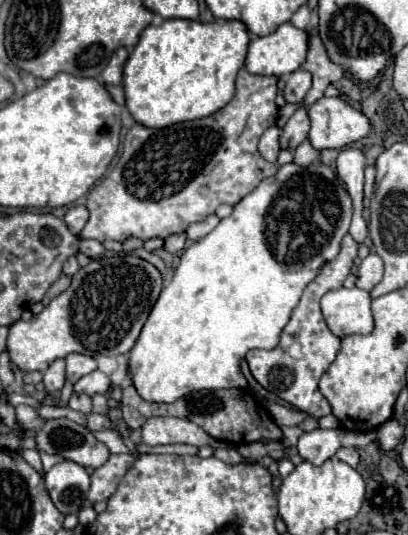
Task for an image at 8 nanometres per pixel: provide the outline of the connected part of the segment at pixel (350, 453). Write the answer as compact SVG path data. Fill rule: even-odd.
M340 448L340 450L336 452L336 456L338 456L342 462L346 462L348 466L352 466L352 468L356 468L356 464L358 464L358 450L356 450L356 448Z

